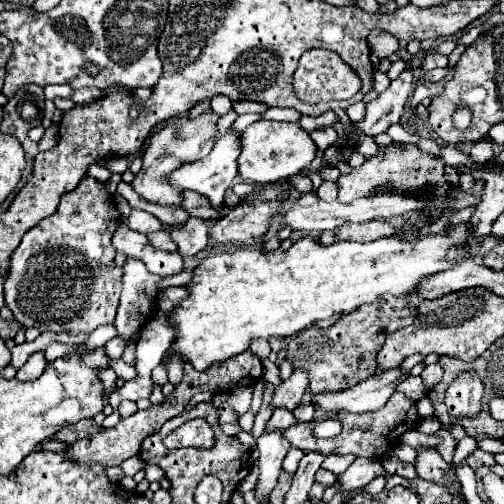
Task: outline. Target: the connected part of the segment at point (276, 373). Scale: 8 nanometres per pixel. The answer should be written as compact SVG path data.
M268 358L263 359L263 376L264 378L277 388L281 384L280 370L275 363L271 362Z

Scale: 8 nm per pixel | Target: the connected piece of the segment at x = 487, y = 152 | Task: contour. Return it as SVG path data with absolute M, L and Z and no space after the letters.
M481 139L481 143L475 143L471 149L471 159L475 163L485 163L489 159L493 159L493 143L491 139Z

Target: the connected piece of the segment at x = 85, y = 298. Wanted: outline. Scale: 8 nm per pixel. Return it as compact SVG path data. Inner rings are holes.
M86 176L75 191L65 193L57 211L37 223L37 227L31 227L11 255L11 265L5 279L5 303L13 311L15 319L23 327L37 327L43 333L51 331L69 335L89 335L99 325L111 325L121 293L121 269L115 269L113 265L117 253L111 247L111 235L117 227L119 213L115 209L113 195L105 189L105 183Z

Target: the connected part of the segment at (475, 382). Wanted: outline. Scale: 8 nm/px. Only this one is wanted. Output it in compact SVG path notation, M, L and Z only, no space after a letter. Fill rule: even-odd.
M463 373L445 393L445 405L449 415L477 417L481 413L483 383L475 373Z

